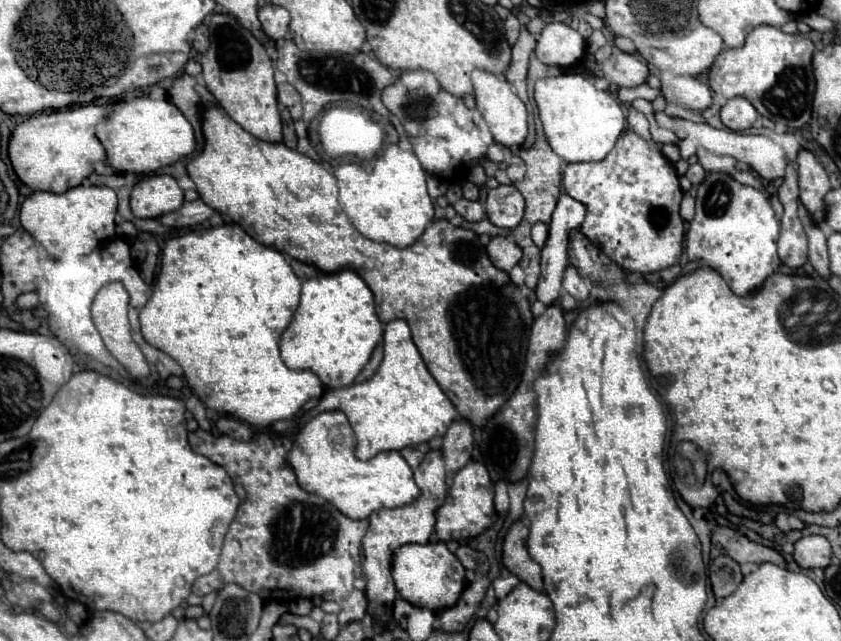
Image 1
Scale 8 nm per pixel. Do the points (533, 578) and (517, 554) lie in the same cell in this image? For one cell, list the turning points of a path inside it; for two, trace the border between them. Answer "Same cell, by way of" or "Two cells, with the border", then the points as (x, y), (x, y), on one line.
Same cell, by way of (528, 576)

